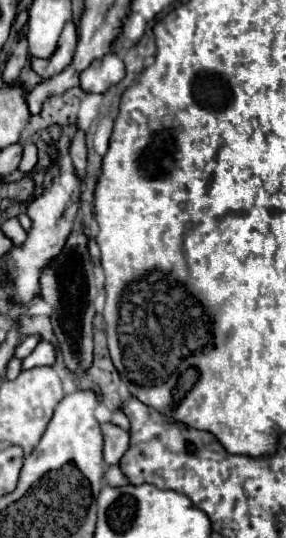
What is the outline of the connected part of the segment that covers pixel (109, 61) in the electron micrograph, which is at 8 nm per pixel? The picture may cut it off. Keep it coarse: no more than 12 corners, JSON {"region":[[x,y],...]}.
{"region":[[107,53],[81,73],[85,93],[105,93],[125,77],[123,61]]}

